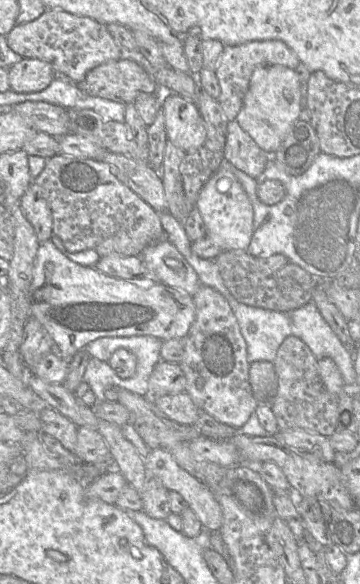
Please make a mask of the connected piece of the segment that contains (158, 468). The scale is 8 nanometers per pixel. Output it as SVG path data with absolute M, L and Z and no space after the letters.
M152 449L144 458L147 477L158 478L165 488L182 495L204 529L218 531L222 525L222 510L212 491L204 483L181 468L165 449Z

